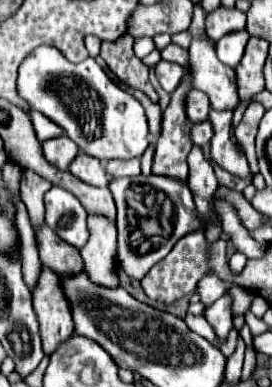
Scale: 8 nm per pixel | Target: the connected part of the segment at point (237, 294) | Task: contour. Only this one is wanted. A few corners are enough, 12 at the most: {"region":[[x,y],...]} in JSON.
{"region":[[230,287],[234,297],[232,313],[244,315],[250,307],[250,295]]}

